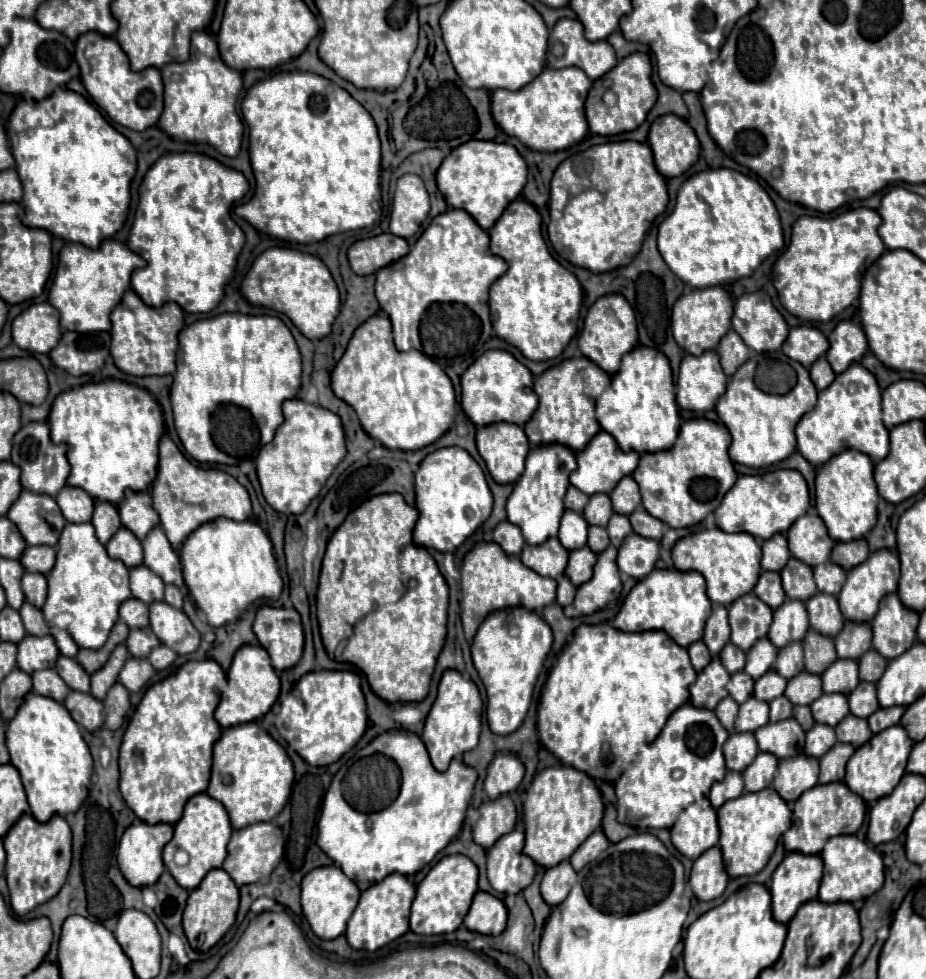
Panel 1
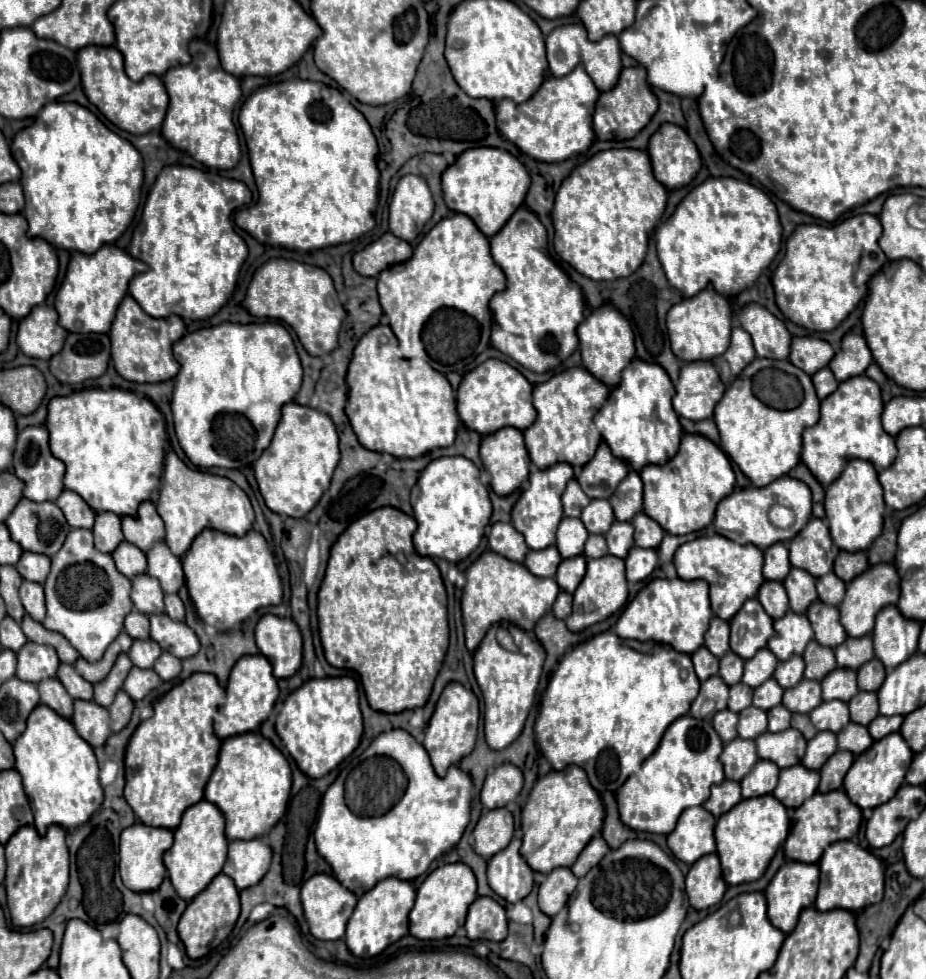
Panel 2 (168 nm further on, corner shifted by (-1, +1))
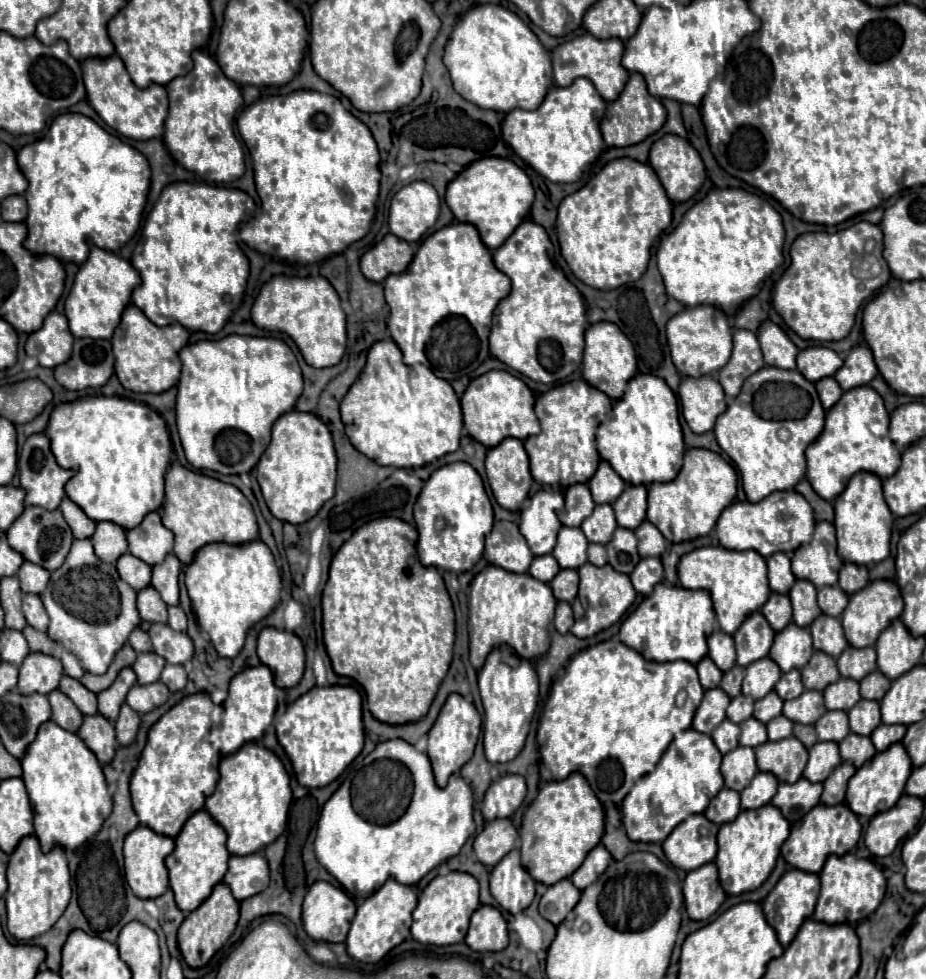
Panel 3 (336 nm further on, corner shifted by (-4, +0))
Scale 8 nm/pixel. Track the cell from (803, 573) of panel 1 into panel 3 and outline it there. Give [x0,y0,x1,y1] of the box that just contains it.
[789,580,821,628]

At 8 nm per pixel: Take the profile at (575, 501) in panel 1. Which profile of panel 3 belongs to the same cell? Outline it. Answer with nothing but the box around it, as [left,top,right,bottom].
[561,484,595,526]

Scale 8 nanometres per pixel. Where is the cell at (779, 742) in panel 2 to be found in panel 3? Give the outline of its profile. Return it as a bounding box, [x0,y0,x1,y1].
[755,736,807,784]

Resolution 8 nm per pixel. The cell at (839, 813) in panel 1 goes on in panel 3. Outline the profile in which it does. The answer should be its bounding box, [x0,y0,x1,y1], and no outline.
[781,804,861,874]

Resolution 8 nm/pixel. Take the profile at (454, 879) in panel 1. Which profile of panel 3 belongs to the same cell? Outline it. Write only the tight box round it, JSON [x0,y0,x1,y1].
[411,872,479,946]

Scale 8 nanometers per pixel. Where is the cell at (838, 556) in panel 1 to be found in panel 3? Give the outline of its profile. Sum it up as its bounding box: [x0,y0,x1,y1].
[839,562,869,596]

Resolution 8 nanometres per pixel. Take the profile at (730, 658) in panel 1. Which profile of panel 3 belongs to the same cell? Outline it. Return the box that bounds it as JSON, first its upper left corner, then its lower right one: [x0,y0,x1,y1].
[721,666,743,698]

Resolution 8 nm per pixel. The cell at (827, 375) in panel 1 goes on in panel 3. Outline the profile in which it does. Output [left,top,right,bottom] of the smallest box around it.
[815,376,843,410]

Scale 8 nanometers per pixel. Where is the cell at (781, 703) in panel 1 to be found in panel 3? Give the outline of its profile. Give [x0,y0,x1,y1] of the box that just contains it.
[767,716,793,740]

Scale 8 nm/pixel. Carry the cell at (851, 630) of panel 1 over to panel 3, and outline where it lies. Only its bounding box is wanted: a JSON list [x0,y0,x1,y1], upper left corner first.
[837,646,877,680]

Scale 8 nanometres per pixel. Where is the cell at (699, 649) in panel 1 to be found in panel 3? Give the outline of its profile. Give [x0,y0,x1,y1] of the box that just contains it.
[697,658,723,690]

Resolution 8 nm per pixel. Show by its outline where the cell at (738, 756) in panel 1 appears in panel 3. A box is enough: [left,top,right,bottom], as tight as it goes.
[721,746,757,792]

